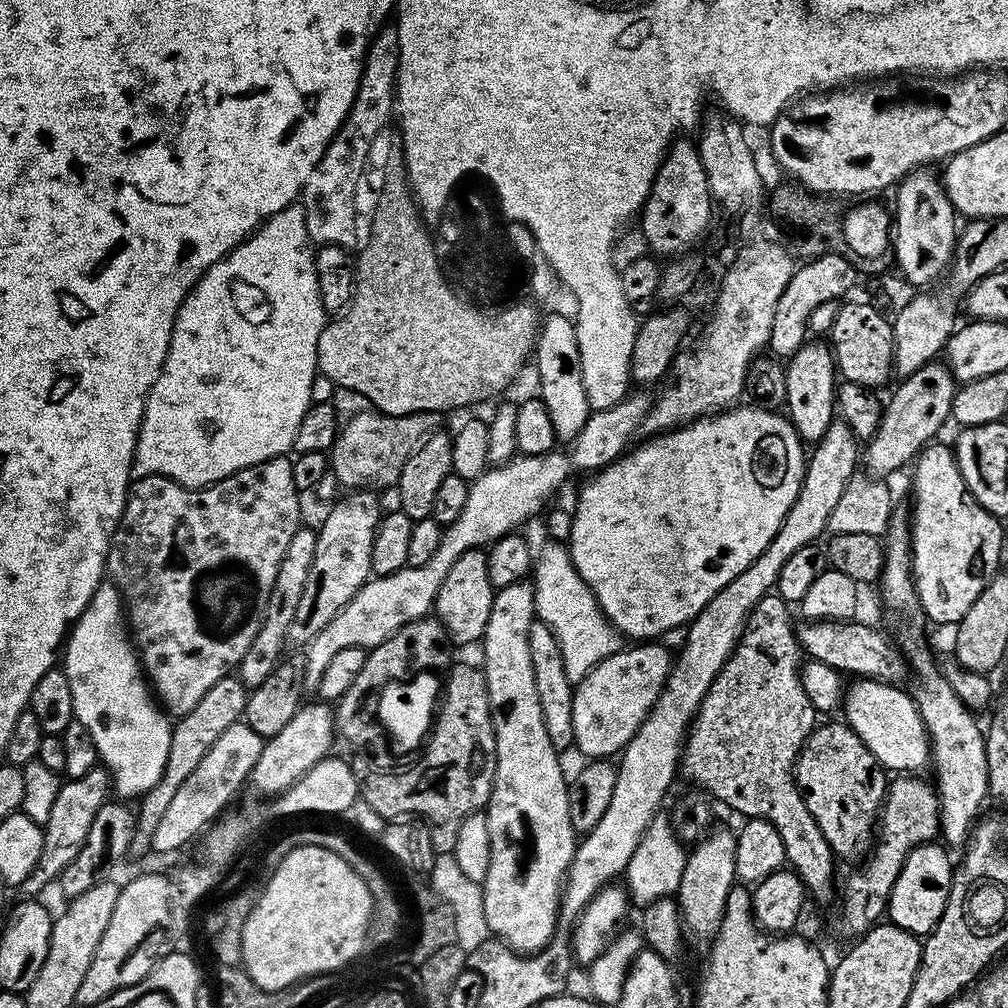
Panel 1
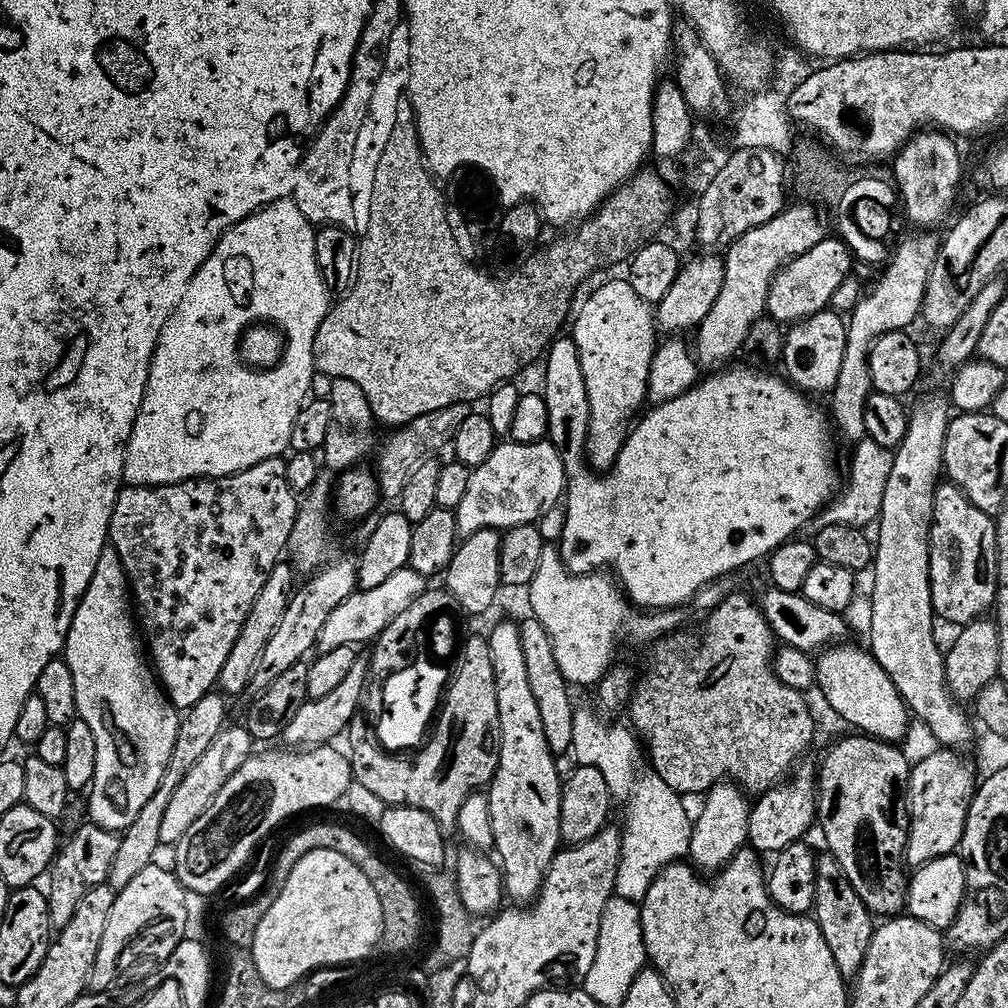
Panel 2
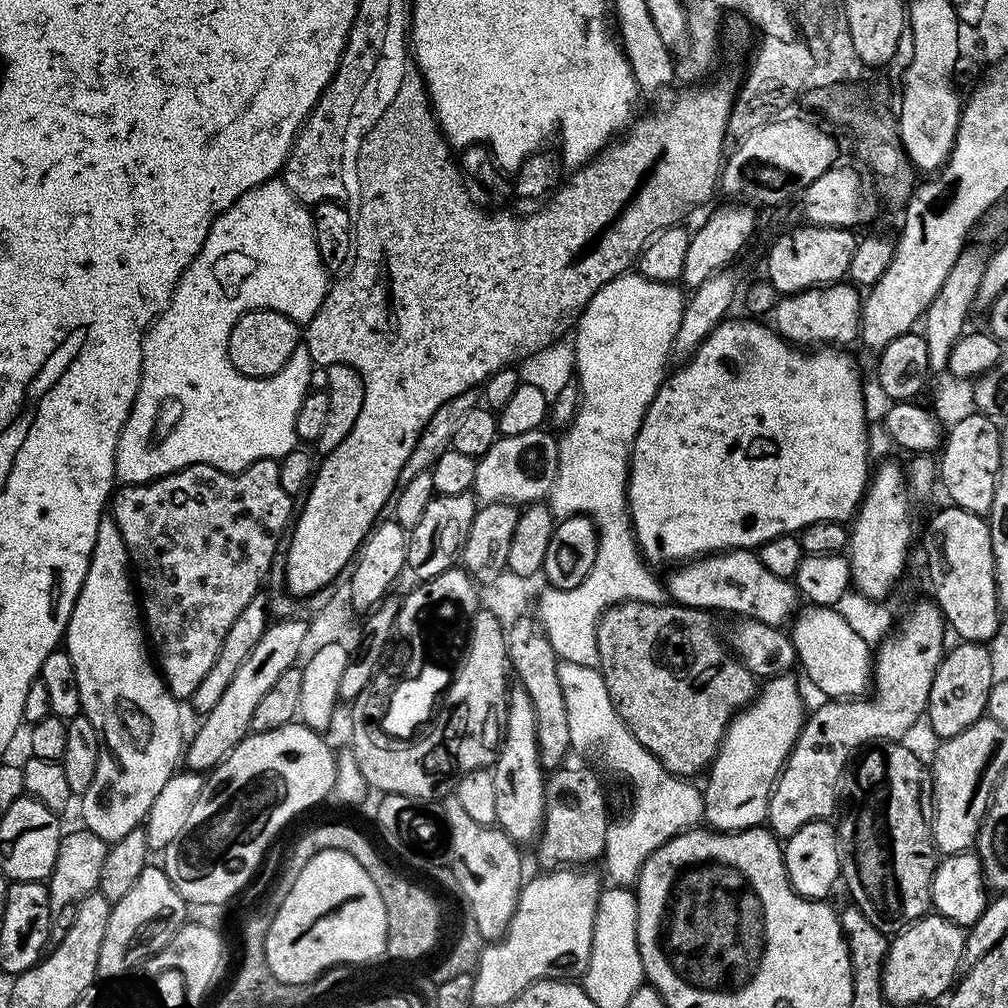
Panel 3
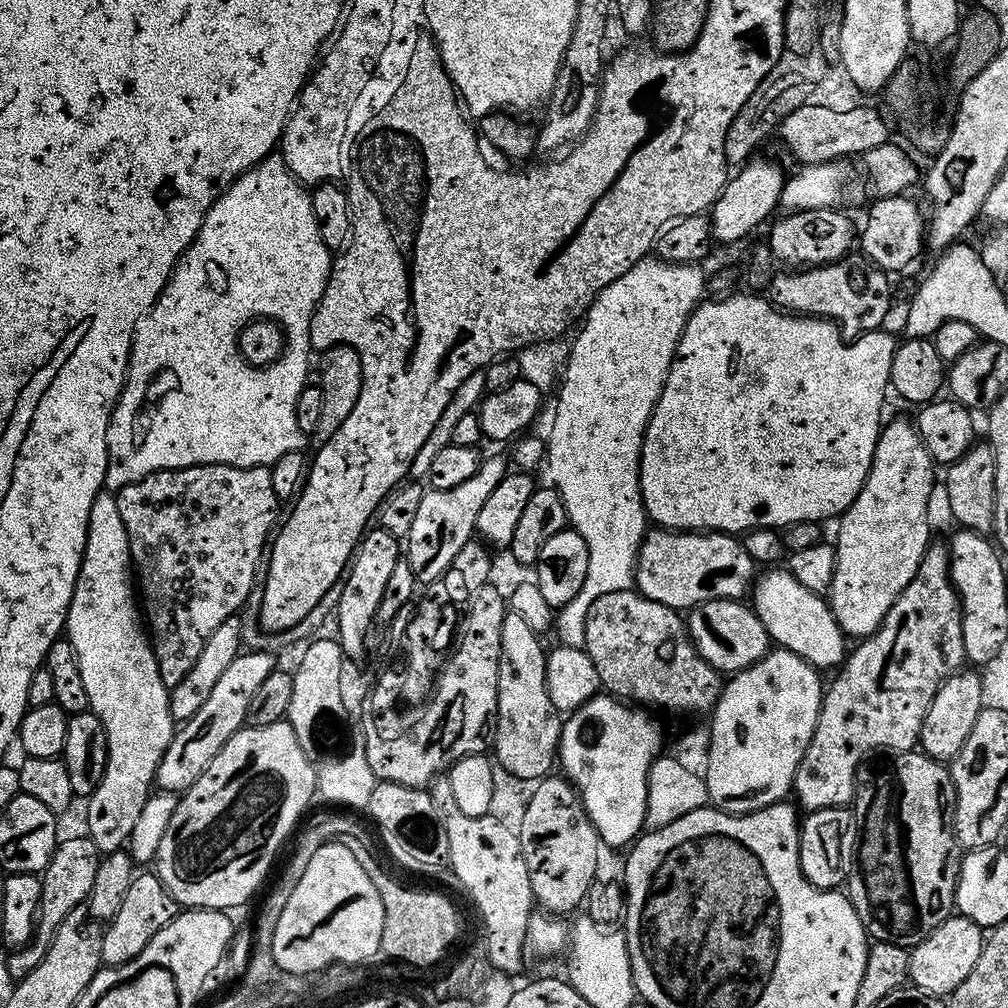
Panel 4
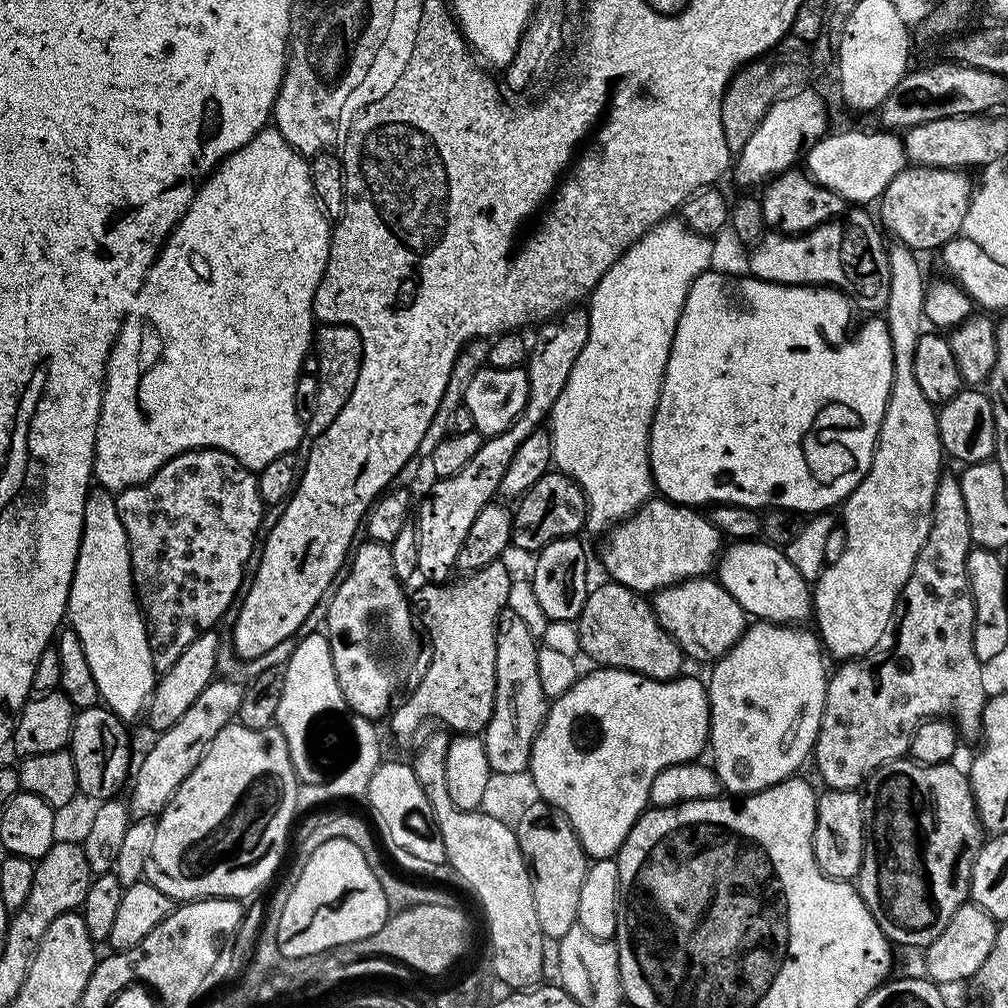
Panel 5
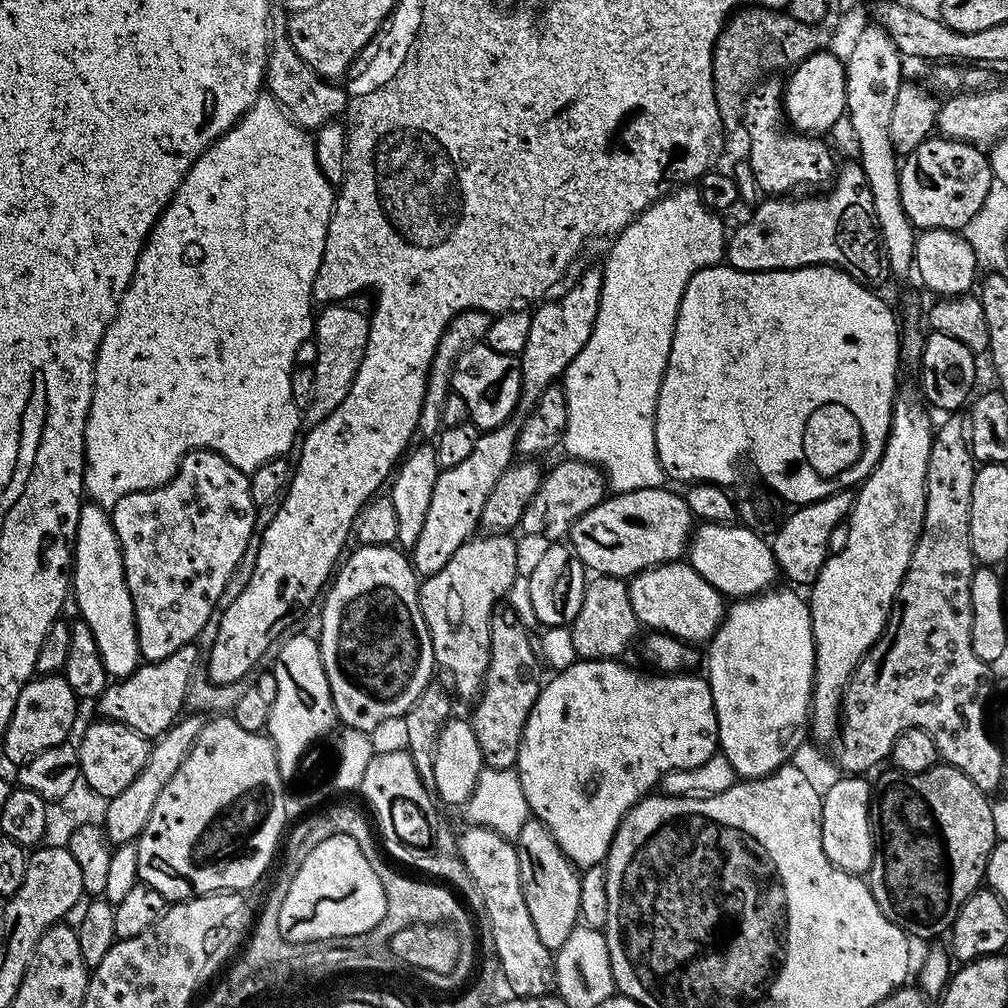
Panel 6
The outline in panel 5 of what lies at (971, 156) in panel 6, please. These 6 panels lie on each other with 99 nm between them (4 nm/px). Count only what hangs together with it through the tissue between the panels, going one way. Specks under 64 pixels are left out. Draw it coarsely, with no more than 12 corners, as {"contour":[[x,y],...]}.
{"contour":[[905,166],[878,200],[883,231],[920,254],[961,235],[960,168]]}

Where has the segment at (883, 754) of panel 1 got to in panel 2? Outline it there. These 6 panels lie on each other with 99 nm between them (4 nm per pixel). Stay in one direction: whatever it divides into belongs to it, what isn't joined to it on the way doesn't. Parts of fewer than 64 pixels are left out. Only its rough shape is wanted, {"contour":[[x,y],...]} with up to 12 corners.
{"contour":[[870,651],[815,657],[825,702],[853,729],[900,742],[908,705]]}

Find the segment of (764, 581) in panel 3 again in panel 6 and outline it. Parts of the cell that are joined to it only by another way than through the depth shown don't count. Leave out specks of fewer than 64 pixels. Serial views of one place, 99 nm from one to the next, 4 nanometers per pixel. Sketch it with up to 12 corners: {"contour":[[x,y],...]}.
{"contour":[[661,486],[609,495],[567,539],[589,573],[685,555],[694,517]]}

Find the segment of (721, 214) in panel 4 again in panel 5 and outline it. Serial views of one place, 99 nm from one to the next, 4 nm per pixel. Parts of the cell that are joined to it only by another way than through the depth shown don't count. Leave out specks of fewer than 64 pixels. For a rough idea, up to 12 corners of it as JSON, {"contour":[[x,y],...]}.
{"contour":[[781,95],[738,153],[736,180],[763,185],[826,135],[823,98]]}

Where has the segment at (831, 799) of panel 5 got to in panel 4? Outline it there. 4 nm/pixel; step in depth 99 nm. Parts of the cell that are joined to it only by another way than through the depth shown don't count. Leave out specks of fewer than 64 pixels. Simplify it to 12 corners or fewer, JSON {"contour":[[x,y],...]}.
{"contour":[[851,807],[800,825],[800,865],[816,888],[847,881],[857,835]]}

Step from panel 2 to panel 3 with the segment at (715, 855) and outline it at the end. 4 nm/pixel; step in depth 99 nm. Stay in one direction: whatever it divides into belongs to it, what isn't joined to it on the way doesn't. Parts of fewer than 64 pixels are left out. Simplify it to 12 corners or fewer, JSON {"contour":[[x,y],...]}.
{"contour":[[795,675],[728,723],[703,785],[717,832],[763,825],[806,719]]}

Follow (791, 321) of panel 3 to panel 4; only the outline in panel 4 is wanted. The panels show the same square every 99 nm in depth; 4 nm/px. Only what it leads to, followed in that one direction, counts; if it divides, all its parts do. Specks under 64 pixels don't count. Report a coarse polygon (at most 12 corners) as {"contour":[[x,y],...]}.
{"contour":[[863,254],[773,275],[781,310],[851,334],[888,316],[889,273]]}

